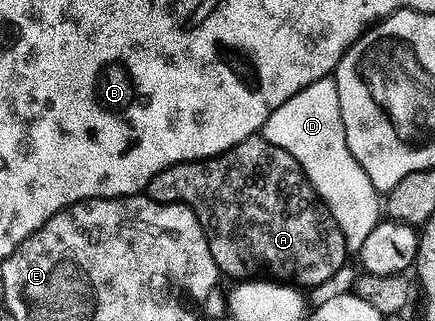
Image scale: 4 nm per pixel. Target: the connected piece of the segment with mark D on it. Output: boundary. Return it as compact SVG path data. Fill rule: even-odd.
M333 78L321 79L301 91L292 101L280 105L263 125L261 138L272 145L292 153L304 169L318 198L325 203L332 217L340 225L346 238L346 250L361 253L364 241L368 241L372 229L384 219L383 196L372 185L368 173L352 157L348 149L348 137L344 133L344 121L340 113L338 87Z

